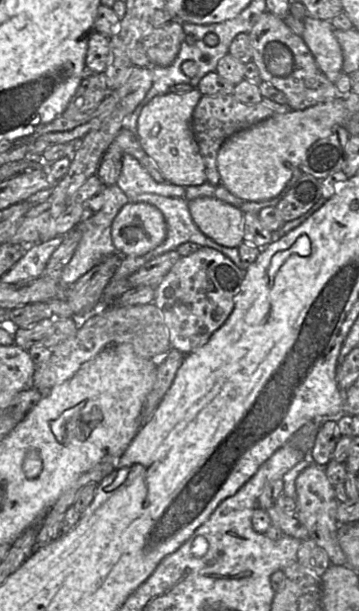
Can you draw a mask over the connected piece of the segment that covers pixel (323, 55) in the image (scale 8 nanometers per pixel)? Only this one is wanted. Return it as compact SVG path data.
M307 16L304 20L302 39L313 54L320 70L336 83L343 66L343 52L334 35L330 21Z

